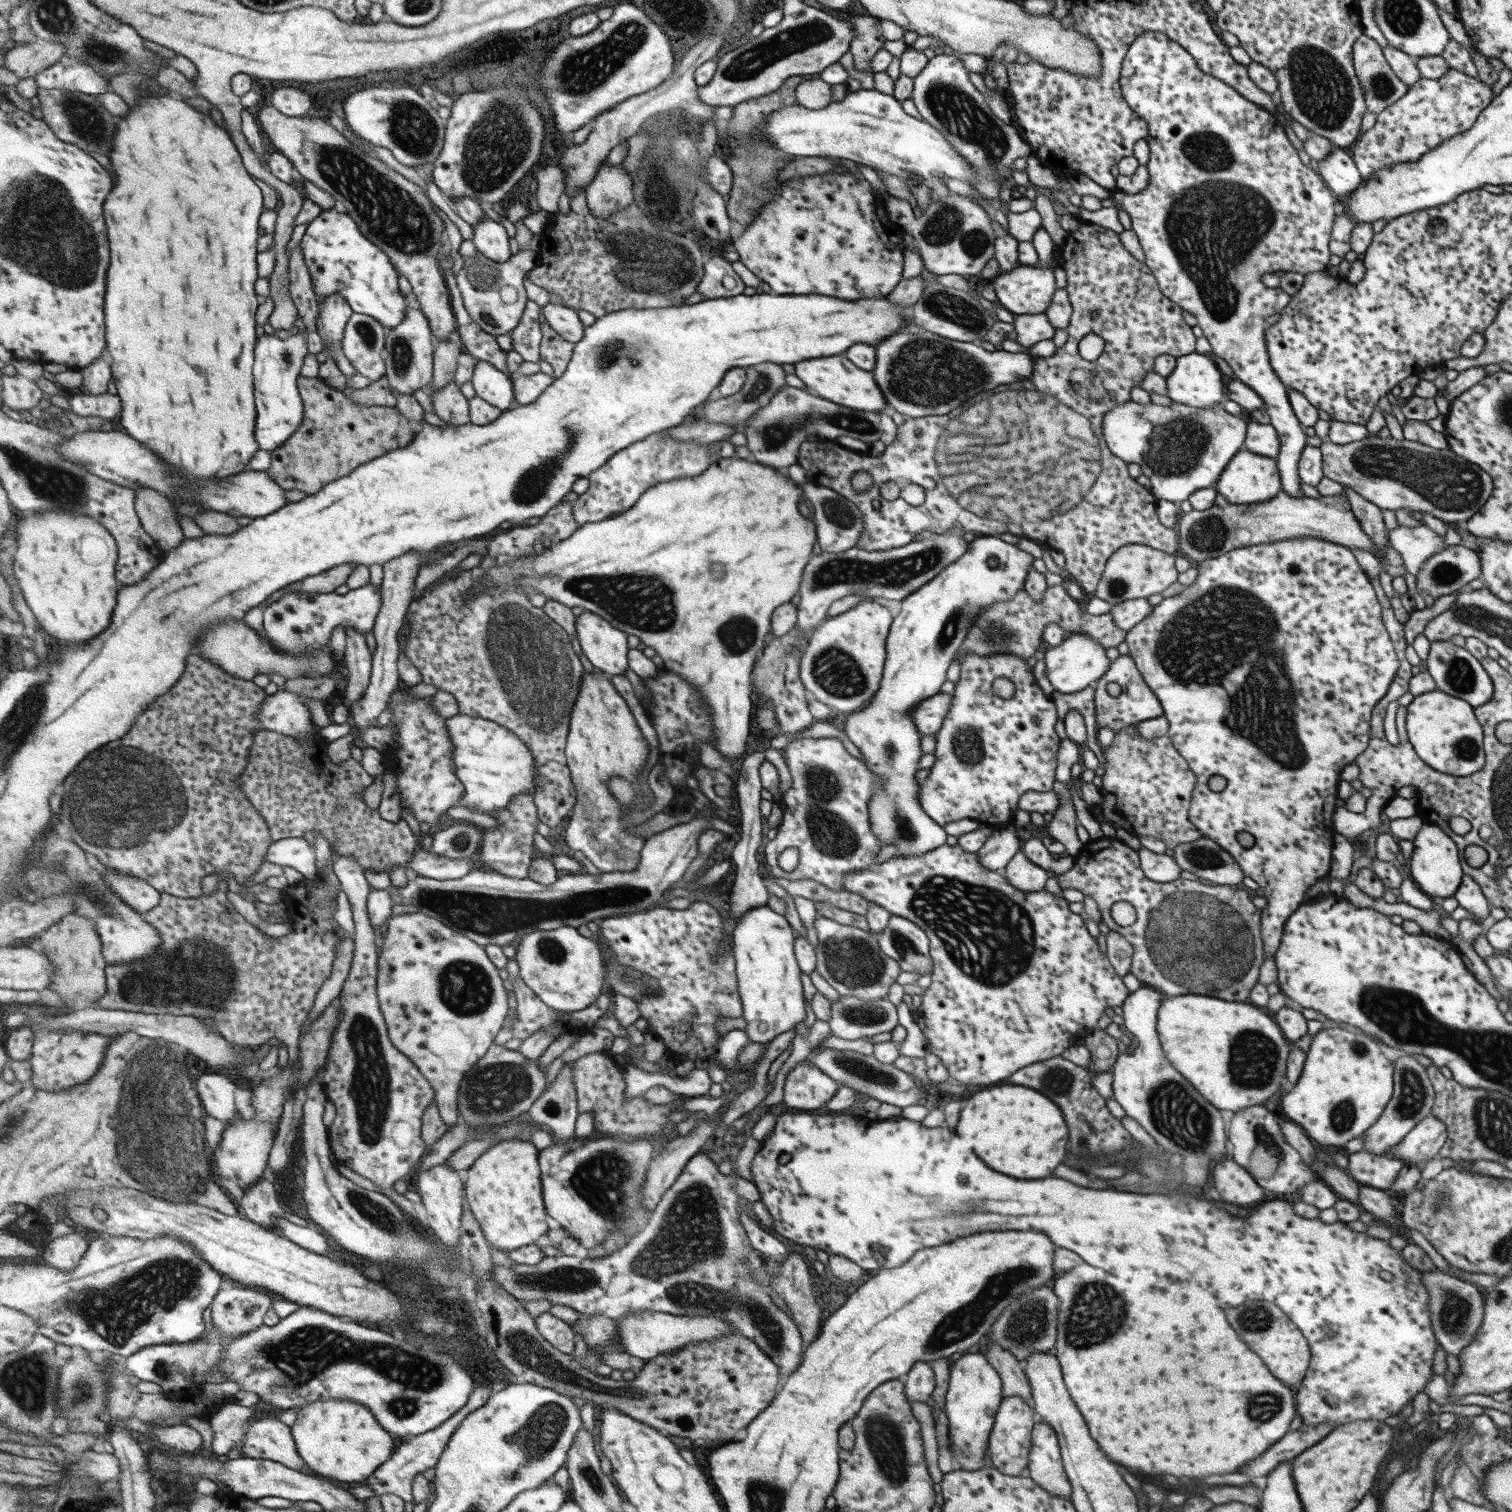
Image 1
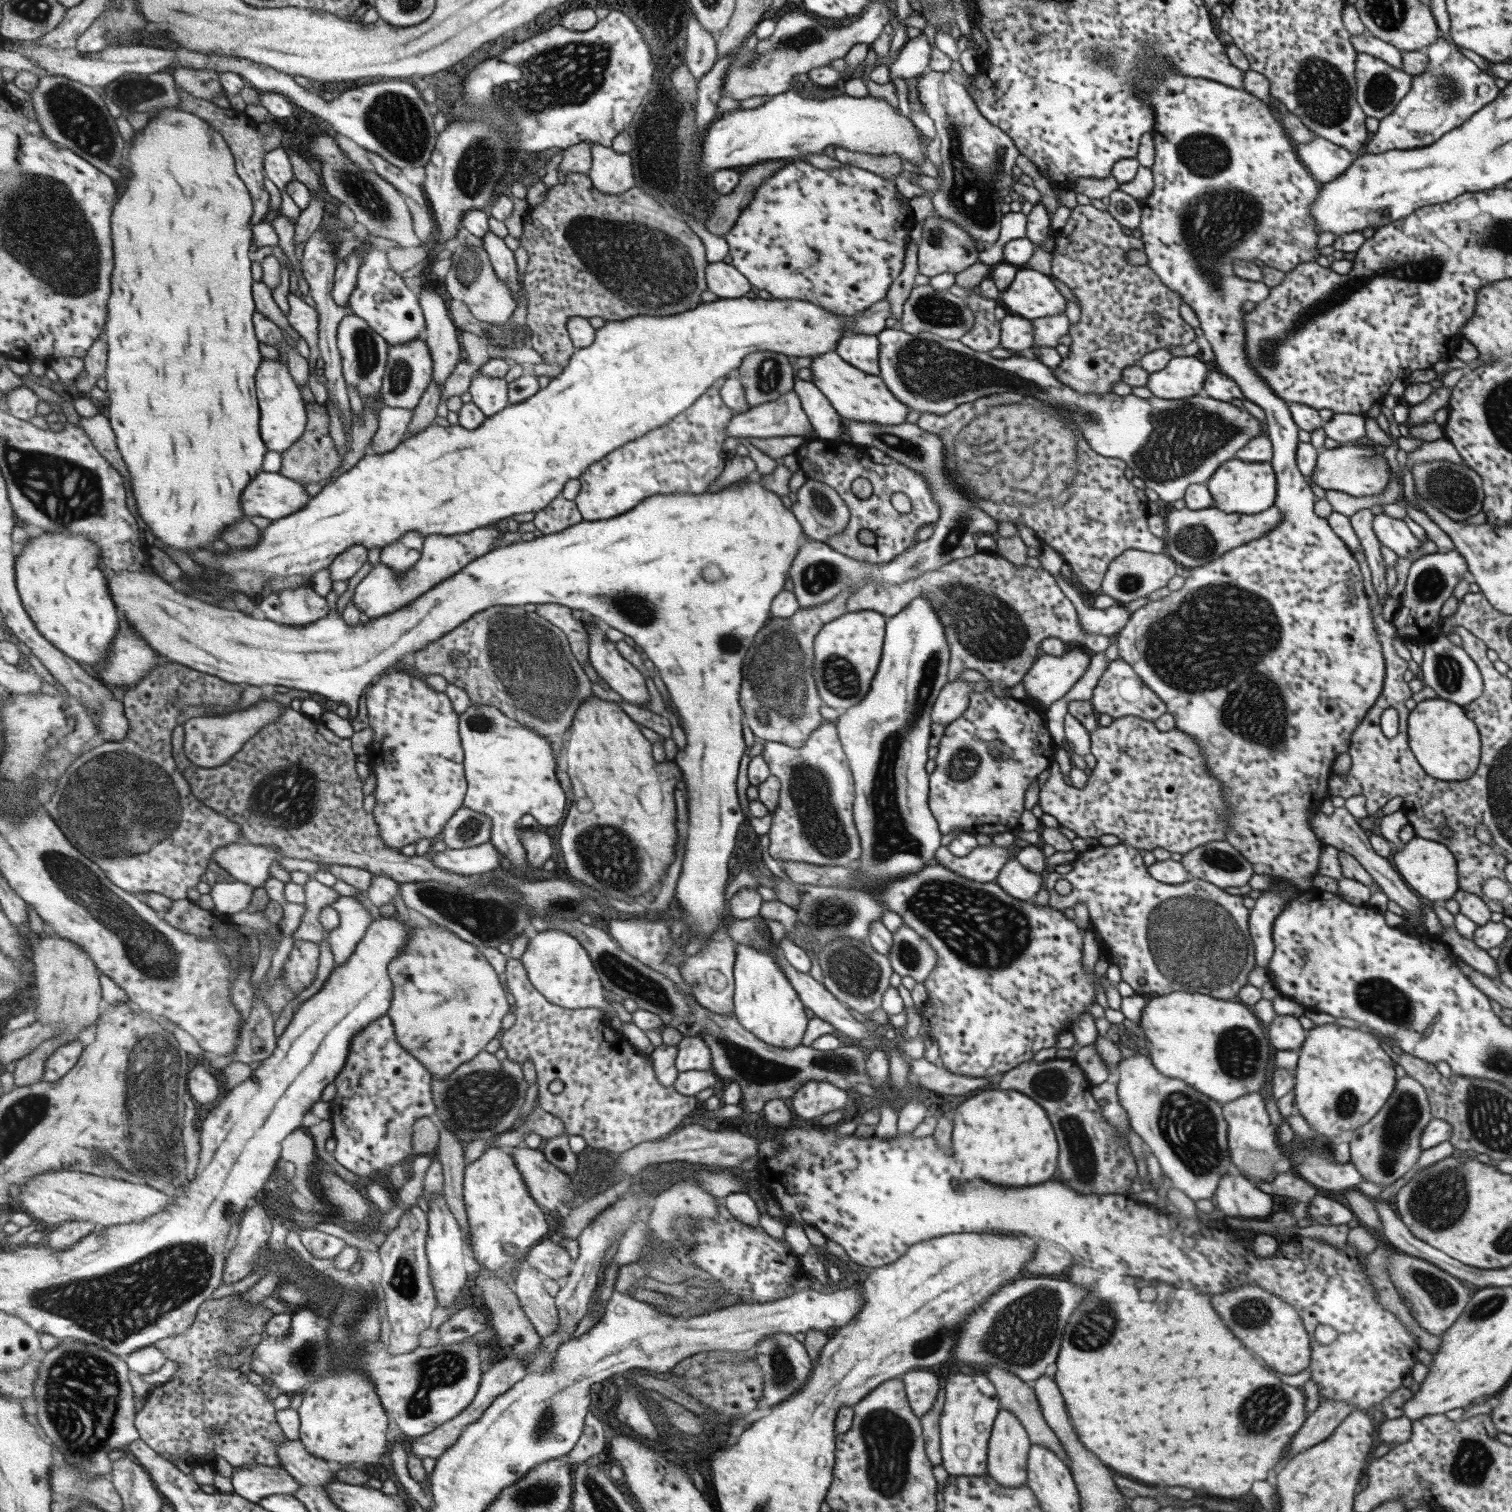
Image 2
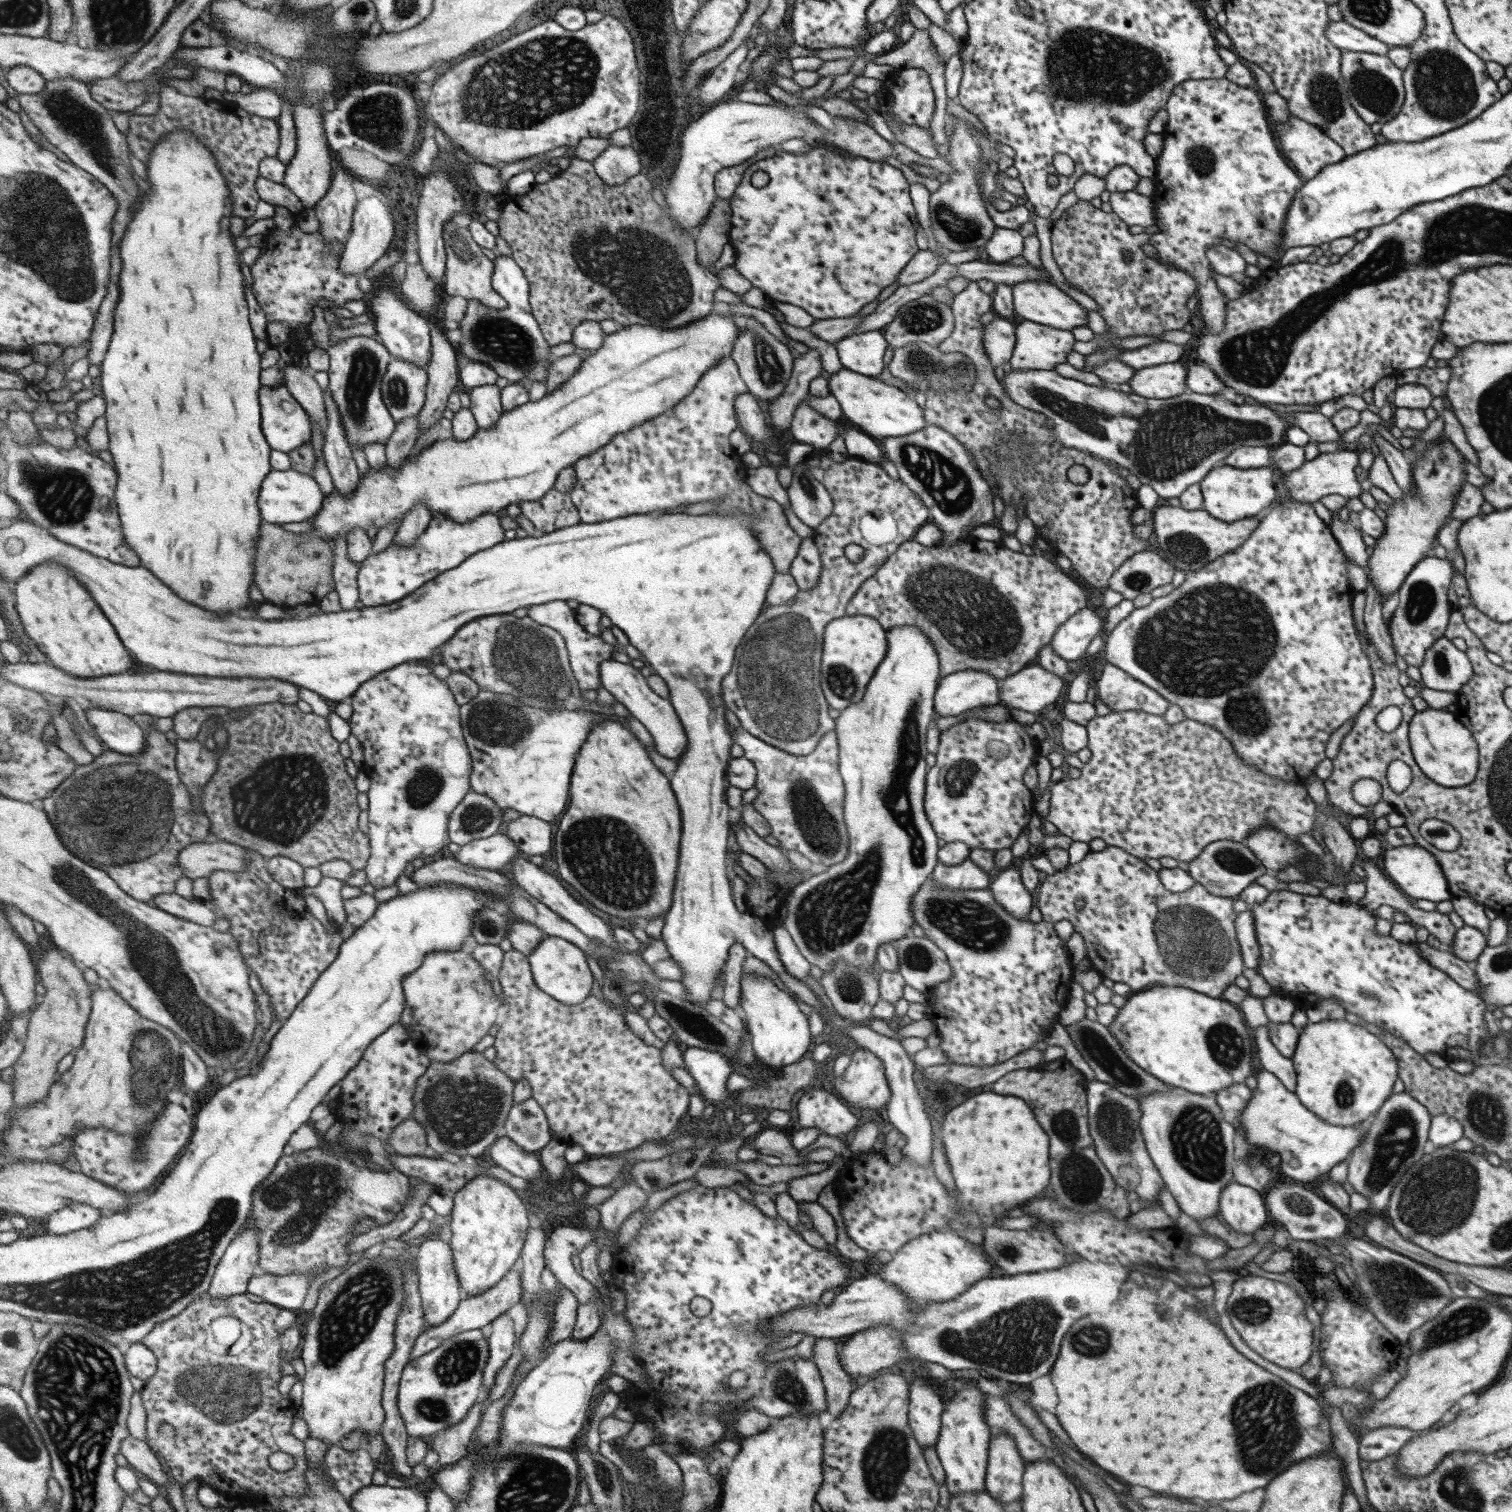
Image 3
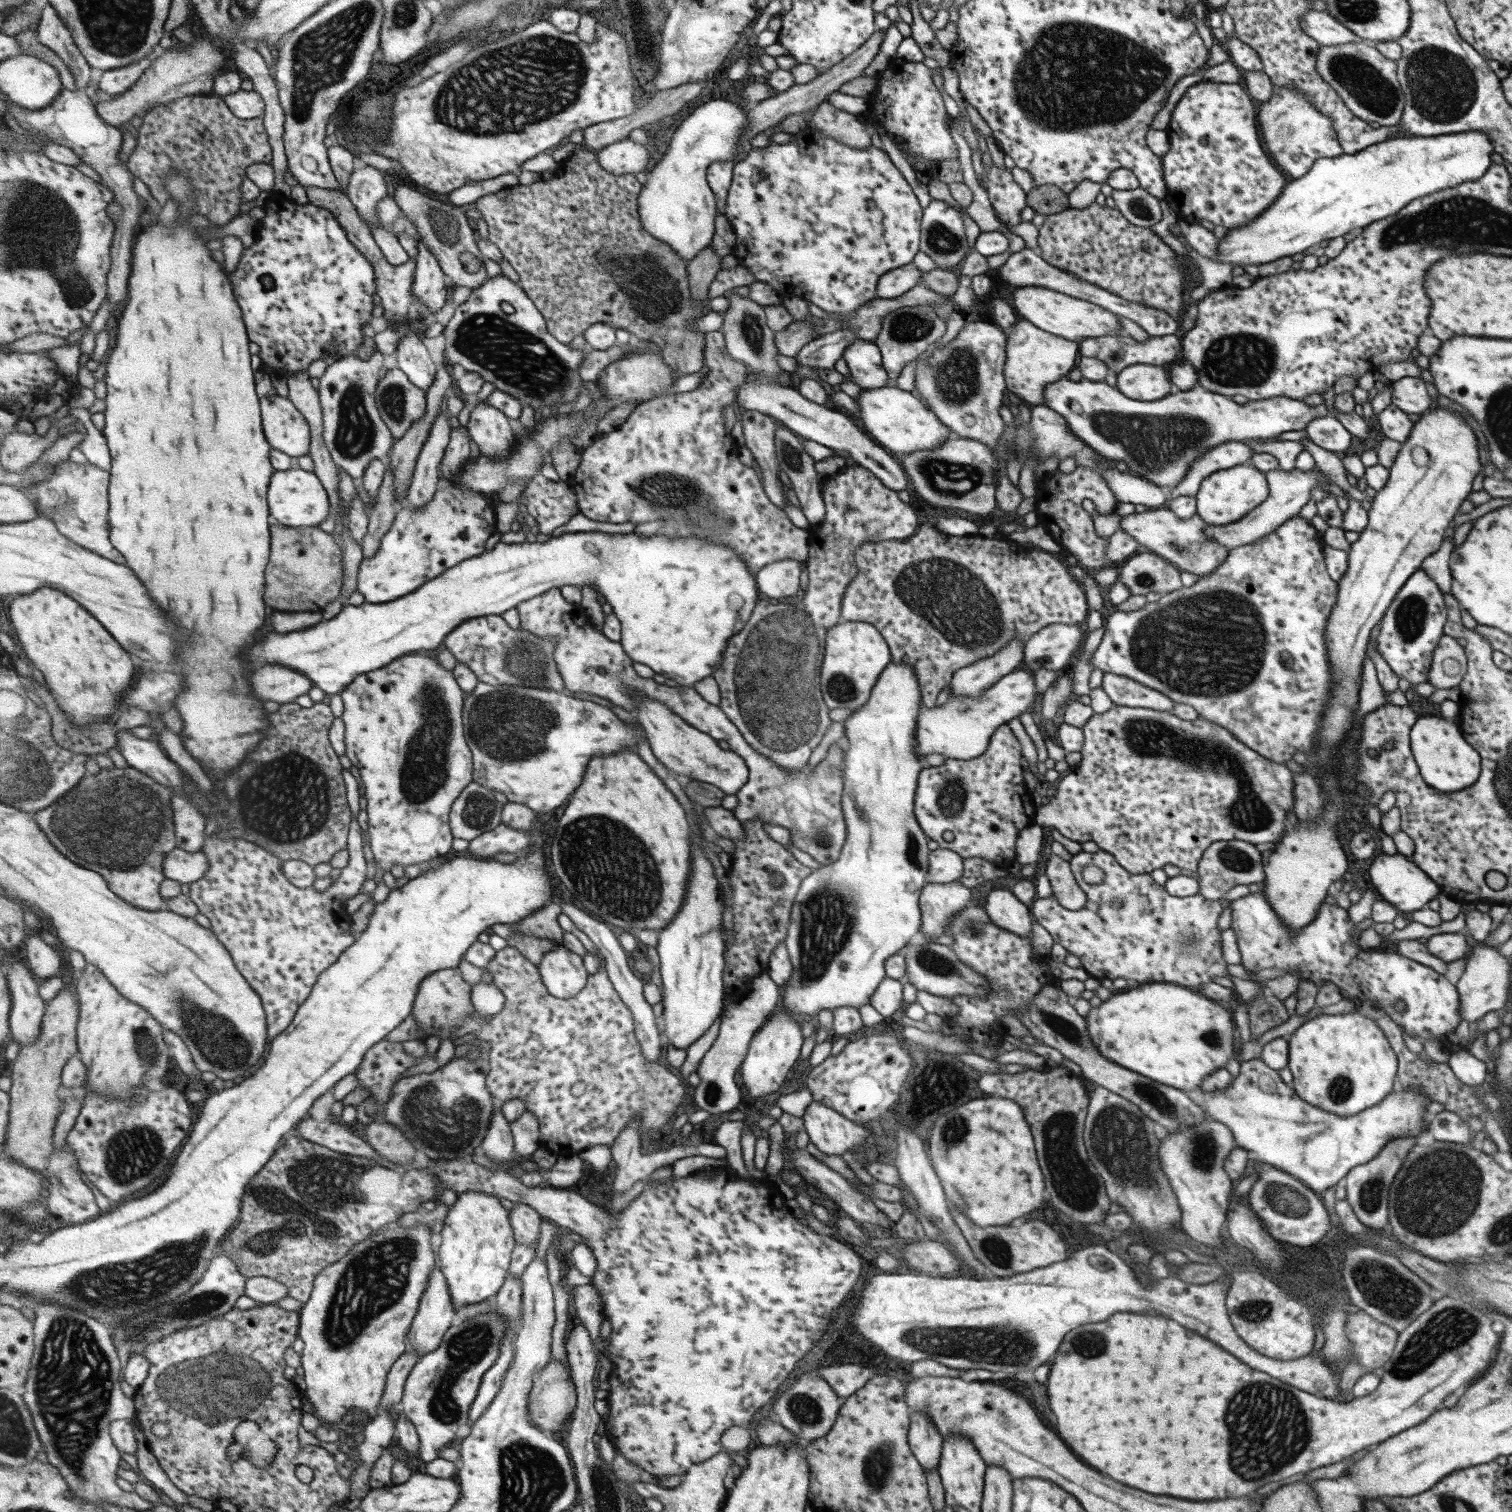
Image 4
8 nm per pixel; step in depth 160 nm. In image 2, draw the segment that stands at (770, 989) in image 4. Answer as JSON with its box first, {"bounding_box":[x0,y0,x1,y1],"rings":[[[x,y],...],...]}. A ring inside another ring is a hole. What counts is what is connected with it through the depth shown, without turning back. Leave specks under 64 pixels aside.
{"bounding_box":[676,1036,714,1071],"rings":[[[697,1036],[683,1037],[678,1044],[676,1068],[681,1071],[713,1071],[714,1059],[709,1045]]]}

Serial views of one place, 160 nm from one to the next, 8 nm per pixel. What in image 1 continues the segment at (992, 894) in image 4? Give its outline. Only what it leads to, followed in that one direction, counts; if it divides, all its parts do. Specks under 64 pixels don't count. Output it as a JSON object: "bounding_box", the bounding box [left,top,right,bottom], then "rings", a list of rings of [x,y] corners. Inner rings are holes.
{"bounding_box":[1001,851,1050,891],"rings":[[[1017,851],[1001,871],[1012,887],[1022,891],[1038,891],[1044,888],[1050,872],[1031,862],[1023,851]]]}

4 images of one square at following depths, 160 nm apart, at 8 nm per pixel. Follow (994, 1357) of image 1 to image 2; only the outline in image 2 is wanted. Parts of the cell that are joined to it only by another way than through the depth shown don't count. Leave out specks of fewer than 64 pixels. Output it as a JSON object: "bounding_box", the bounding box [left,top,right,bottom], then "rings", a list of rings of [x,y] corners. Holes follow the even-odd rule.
{"bounding_box":[986,1366,1068,1466],"rings":[[[998,1366],[988,1367],[986,1377],[991,1381],[1000,1402],[1000,1409],[1012,1412],[1023,1425],[1031,1444],[1044,1446],[1054,1452],[1067,1466],[1068,1458],[1059,1439],[1042,1417],[1034,1389]]]}

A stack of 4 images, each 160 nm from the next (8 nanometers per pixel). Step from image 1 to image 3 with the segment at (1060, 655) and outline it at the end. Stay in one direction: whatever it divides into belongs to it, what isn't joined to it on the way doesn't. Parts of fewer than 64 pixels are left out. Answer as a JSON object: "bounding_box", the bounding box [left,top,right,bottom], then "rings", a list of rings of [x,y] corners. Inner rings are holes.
{"bounding_box":[998,663,1061,714],"rings":[[[1035,663],[998,682],[998,704],[999,699],[1002,699],[1011,708],[1033,714],[1051,704],[1059,696],[1061,687],[1060,676],[1053,675]]]}

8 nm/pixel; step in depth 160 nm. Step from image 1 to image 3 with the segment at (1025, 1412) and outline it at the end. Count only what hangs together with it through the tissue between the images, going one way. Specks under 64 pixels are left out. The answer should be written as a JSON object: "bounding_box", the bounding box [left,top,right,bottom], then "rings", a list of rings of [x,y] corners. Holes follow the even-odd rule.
{"bounding_box":[984,1433,1025,1504],"rings":[[[1001,1433],[993,1437],[988,1445],[984,1489],[995,1502],[1001,1504],[1020,1500],[1025,1464],[1014,1438],[1007,1433]]]}

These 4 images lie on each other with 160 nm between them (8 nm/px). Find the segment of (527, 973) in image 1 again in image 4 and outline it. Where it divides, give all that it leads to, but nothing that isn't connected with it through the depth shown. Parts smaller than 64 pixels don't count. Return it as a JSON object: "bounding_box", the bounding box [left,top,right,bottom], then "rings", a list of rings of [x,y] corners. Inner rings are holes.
{"bounding_box":[538,945,590,999],"rings":[[[563,945],[547,953],[538,967],[543,982],[556,998],[569,999],[578,996],[590,980],[583,956],[571,952]]]}

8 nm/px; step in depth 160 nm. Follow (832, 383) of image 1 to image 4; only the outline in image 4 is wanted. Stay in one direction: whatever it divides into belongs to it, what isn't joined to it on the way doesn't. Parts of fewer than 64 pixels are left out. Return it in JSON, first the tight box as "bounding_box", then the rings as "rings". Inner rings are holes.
{"bounding_box":[856,384,953,454],"rings":[[[894,384],[887,387],[859,389],[856,398],[856,420],[867,435],[880,447],[896,454],[934,449],[953,433],[918,399],[914,392],[901,390]]]}

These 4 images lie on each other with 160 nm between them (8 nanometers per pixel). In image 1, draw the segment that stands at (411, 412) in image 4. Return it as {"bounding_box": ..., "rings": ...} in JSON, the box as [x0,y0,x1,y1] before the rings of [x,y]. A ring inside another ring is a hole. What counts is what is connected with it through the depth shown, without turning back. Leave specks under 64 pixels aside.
{"bounding_box":[386,308,436,394],"rings":[[[410,308],[407,320],[399,327],[390,329],[386,335],[386,374],[390,378],[390,390],[413,394],[416,390],[427,388],[434,380],[434,358],[436,339],[427,315],[423,309]]]}

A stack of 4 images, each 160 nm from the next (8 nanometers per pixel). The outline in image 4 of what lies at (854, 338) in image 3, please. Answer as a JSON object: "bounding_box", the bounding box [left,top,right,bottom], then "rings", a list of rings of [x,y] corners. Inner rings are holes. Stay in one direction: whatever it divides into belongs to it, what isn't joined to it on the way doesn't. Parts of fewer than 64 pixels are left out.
{"bounding_box":[840,338,891,389],"rings":[[[856,338],[844,348],[840,356],[852,376],[854,384],[861,389],[891,386],[891,380],[882,367],[879,347],[872,340]]]}

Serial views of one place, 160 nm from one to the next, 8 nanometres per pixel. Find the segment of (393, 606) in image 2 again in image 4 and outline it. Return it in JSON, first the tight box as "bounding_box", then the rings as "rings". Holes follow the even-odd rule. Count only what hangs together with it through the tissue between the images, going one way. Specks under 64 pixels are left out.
{"bounding_box":[358,481,497,604],"rings":[[[451,481],[444,483],[435,493],[434,499],[427,506],[404,506],[399,509],[395,523],[389,533],[383,537],[381,548],[375,558],[364,558],[359,571],[358,592],[363,595],[365,602],[383,604],[406,597],[422,589],[427,582],[434,580],[469,558],[475,558],[485,553],[489,538],[497,531],[497,516],[495,516],[492,501],[487,497],[464,488]]]}

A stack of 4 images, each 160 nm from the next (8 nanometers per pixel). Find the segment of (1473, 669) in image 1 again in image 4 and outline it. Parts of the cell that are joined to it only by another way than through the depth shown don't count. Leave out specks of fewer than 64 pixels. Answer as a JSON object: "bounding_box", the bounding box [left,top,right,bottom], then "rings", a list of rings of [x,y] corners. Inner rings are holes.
{"bounding_box":[1426,635,1466,689],"rings":[[[1441,635],[1433,650],[1426,682],[1435,689],[1456,687],[1466,671],[1464,648],[1454,638]]]}

